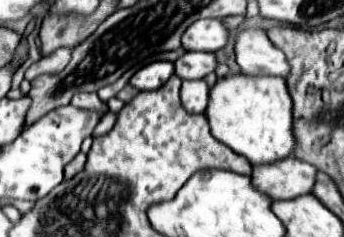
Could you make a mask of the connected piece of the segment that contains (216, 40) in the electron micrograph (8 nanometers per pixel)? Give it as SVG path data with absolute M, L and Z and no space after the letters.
M198 19L182 35L182 47L186 51L218 51L230 39L228 27L220 19Z

